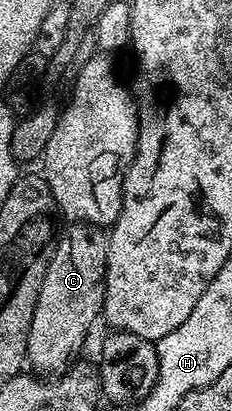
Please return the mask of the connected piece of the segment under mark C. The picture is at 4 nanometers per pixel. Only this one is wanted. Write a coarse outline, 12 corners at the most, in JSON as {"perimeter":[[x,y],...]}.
{"perimeter":[[62,229],[45,265],[26,363],[58,378],[103,310],[108,237]]}

